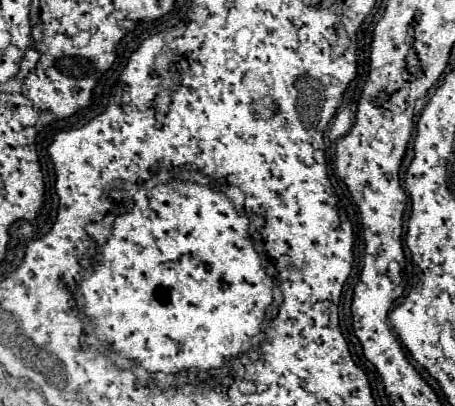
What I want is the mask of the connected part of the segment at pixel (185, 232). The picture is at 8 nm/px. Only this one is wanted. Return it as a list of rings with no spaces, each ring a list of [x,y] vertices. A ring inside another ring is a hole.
[[[170,181],[168,185],[158,185],[150,191],[140,189],[134,195],[134,201],[136,203],[134,203],[132,213],[120,213],[116,217],[112,239],[108,239],[108,243],[100,249],[102,259],[96,261],[94,275],[88,279],[82,279],[78,285],[78,291],[84,297],[84,313],[92,317],[92,321],[96,325],[94,331],[96,331],[100,341],[112,345],[114,351],[118,351],[122,357],[134,359],[146,371],[150,371],[150,373],[156,373],[156,371],[178,373],[182,369],[188,369],[188,371],[196,371],[198,377],[204,379],[208,375],[208,369],[220,367],[226,359],[236,357],[252,347],[252,337],[256,333],[260,333],[260,323],[262,323],[264,313],[268,309],[268,301],[272,301],[272,279],[264,273],[262,259],[260,259],[258,251],[252,247],[252,239],[248,237],[248,219],[234,211],[232,201],[224,193],[220,193],[220,189],[216,185],[202,187],[196,183]]]

